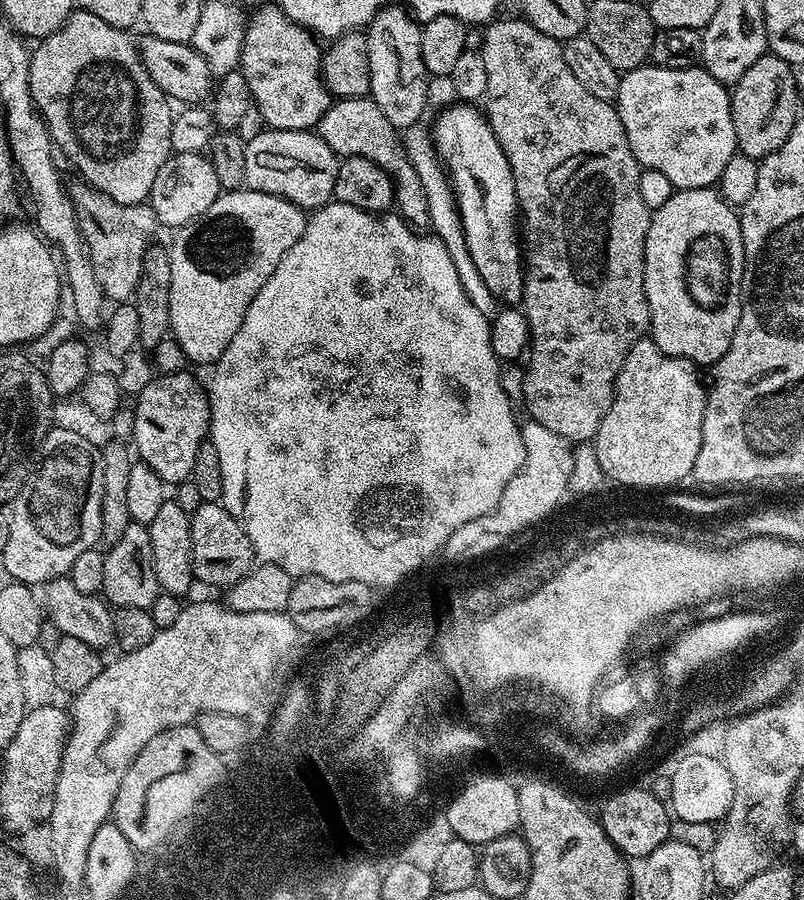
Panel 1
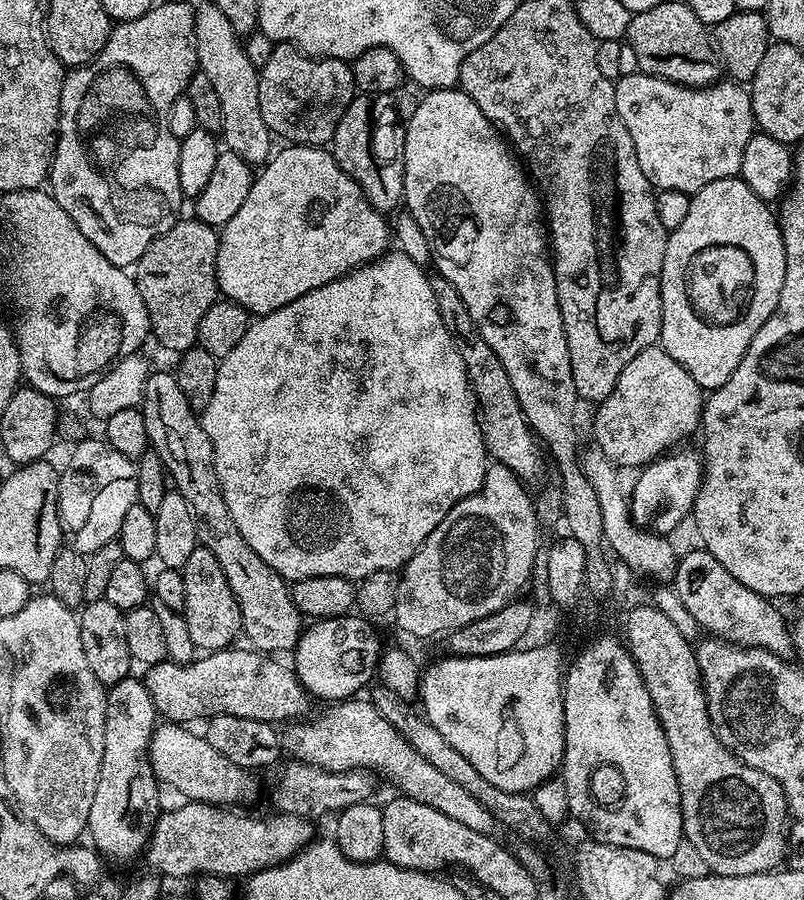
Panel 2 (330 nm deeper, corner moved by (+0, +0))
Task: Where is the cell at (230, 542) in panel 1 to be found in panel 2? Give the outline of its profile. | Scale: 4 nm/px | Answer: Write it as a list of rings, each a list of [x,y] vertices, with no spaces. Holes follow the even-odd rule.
[[[197,547],[194,554],[186,561],[182,569],[186,582],[186,602],[182,613],[186,622],[186,630],[190,630],[190,638],[194,638],[194,646],[205,653],[217,652],[219,648],[227,648],[237,635],[241,635],[240,611],[234,598],[234,590],[230,590],[230,582],[226,582],[226,574],[222,574],[222,566],[218,566],[218,558],[210,554],[210,550]]]

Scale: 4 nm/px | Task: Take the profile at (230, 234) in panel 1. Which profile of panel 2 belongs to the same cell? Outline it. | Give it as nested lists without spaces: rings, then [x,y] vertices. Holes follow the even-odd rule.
[[[298,144],[284,146],[255,173],[250,190],[238,206],[238,214],[219,229],[220,245],[216,259],[216,287],[226,300],[240,304],[259,318],[302,298],[326,282],[341,280],[346,273],[370,264],[390,248],[390,224],[362,194],[358,182],[338,166],[324,146]]]

